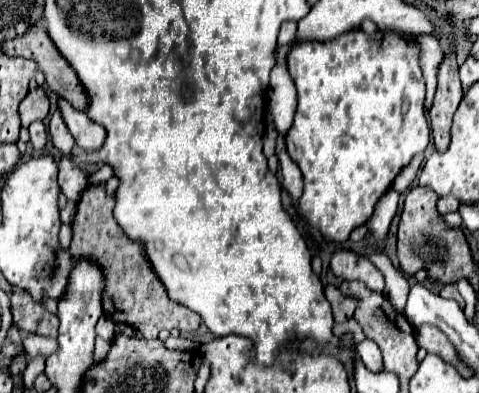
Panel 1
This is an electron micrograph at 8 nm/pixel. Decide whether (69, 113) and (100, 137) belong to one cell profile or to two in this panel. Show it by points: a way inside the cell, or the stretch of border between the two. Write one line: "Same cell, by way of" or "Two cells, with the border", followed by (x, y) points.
Same cell, by way of (83, 126)

